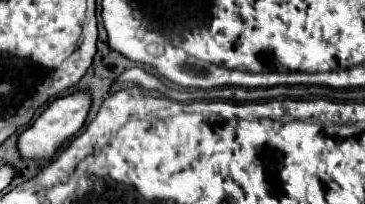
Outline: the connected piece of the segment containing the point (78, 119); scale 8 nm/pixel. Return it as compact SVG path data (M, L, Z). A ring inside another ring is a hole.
M74 93L74 95L66 95L66 97L54 99L44 109L44 113L26 131L20 133L18 145L16 145L20 159L24 159L24 161L40 161L40 163L50 161L54 157L54 153L70 137L74 137L80 131L80 127L84 125L88 109L90 109L90 93Z

